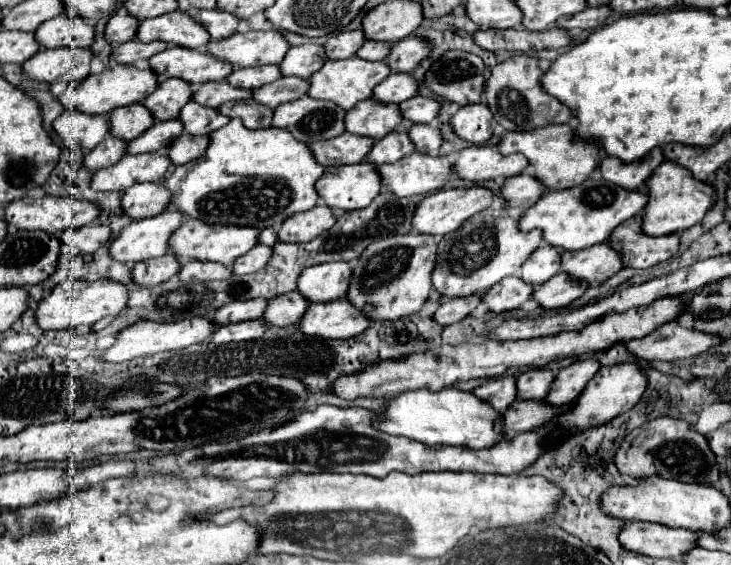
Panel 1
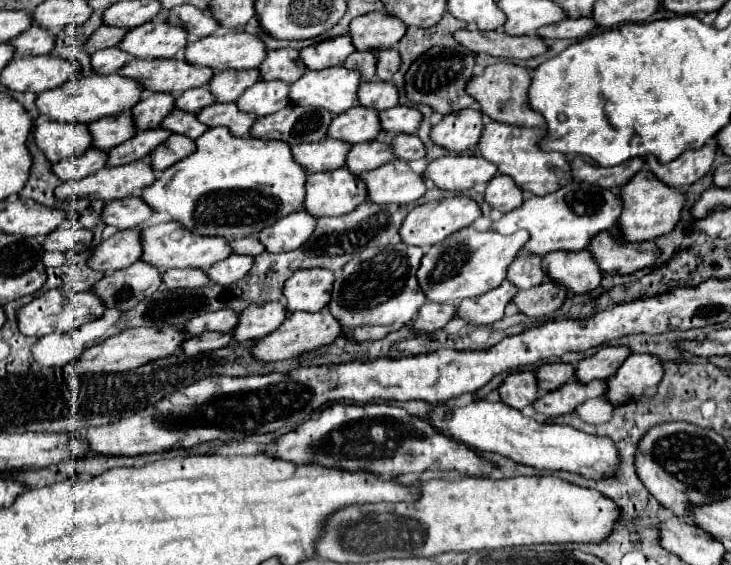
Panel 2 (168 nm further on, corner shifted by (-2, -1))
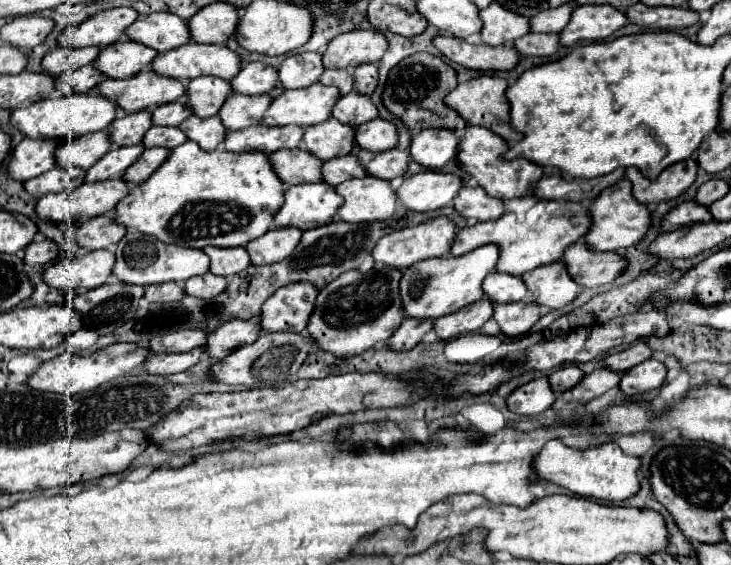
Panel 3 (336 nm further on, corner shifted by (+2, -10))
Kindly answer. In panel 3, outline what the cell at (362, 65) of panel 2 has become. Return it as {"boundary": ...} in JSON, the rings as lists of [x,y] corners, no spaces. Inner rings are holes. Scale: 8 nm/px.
{"boundary":[[[326,69],[324,75],[320,77],[320,83],[336,85],[342,95],[352,93],[352,89],[354,89],[354,77],[348,69]]]}

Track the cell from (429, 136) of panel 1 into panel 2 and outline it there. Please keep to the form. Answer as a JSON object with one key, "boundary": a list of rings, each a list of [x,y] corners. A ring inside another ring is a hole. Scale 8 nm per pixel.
{"boundary":[[[398,134],[390,146],[394,150],[394,156],[398,160],[406,160],[406,162],[424,158],[424,154],[426,154],[424,144],[416,134]]]}

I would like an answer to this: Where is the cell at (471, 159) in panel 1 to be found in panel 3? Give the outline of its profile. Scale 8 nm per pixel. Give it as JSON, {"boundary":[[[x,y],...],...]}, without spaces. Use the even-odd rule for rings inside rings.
{"boundary":[[[424,171],[408,177],[396,193],[412,211],[434,211],[448,205],[462,187],[464,181],[454,173]]]}

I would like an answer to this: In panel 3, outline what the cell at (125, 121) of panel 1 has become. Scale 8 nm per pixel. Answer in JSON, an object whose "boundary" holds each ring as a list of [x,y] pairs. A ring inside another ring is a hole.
{"boundary":[[[98,131],[98,133],[88,133],[82,135],[80,139],[72,139],[66,145],[60,145],[56,151],[58,165],[72,169],[72,167],[82,167],[90,169],[96,161],[100,161],[108,151],[110,151],[110,135],[108,131]]]}

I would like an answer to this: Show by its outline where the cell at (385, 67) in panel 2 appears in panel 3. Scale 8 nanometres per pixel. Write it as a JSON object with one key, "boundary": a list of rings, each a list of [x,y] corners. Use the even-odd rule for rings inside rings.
{"boundary":[[[374,63],[370,65],[358,65],[354,69],[356,79],[356,91],[362,95],[372,95],[378,85],[378,67]]]}

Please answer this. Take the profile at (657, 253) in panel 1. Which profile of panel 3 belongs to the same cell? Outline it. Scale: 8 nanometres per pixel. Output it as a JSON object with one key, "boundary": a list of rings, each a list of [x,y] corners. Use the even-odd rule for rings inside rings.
{"boundary":[[[582,239],[574,243],[564,253],[564,263],[568,265],[568,273],[582,287],[600,287],[612,283],[628,269],[628,259],[618,253],[600,253],[586,245]]]}

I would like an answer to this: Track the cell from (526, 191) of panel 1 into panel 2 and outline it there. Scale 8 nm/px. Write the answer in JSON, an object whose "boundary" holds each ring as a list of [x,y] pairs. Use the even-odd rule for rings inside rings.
{"boundary":[[[496,174],[488,184],[484,192],[484,200],[492,206],[492,210],[498,210],[502,214],[518,208],[524,202],[524,194],[520,188],[512,182],[512,178],[504,174]]]}

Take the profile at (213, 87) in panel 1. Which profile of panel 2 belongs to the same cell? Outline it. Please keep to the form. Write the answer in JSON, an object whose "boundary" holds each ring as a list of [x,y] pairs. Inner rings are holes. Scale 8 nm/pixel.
{"boundary":[[[200,86],[200,88],[190,88],[186,92],[182,92],[178,98],[176,98],[176,108],[184,110],[184,112],[200,112],[202,108],[210,106],[214,102],[214,96],[210,94],[210,90],[206,86]]]}

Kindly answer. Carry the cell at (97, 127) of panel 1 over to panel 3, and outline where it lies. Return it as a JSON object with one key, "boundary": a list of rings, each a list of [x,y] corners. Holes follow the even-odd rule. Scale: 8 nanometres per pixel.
{"boundary":[[[24,137],[12,151],[8,171],[18,181],[28,181],[50,171],[56,165],[58,143],[54,139],[28,139]]]}

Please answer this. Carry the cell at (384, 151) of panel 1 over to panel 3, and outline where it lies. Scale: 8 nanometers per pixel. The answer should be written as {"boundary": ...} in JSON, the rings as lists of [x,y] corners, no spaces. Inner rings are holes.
{"boundary":[[[344,155],[336,157],[324,163],[324,181],[328,185],[340,185],[346,179],[356,179],[356,177],[366,177],[368,171],[362,165],[362,161],[356,155]]]}

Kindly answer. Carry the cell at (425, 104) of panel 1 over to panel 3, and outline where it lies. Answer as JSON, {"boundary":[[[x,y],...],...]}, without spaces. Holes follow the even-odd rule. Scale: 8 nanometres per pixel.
{"boundary":[[[378,117],[374,121],[358,125],[356,143],[362,149],[368,149],[372,153],[394,149],[394,147],[398,147],[398,129],[392,121]]]}

